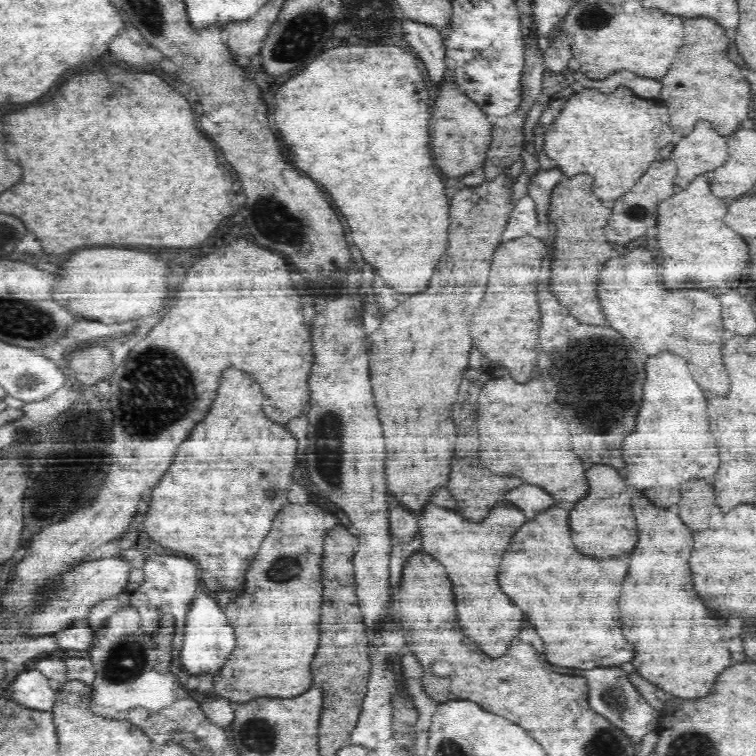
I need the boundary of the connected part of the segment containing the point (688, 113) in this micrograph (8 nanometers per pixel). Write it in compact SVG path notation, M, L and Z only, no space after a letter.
M688 18L684 26L686 40L668 74L662 78L660 100L670 110L672 126L679 137L690 134L698 120L707 120L721 135L729 135L750 112L750 104L753 102L753 99L750 100L753 98L750 95L750 82L728 58L732 40L728 38L728 30L722 24L712 18Z

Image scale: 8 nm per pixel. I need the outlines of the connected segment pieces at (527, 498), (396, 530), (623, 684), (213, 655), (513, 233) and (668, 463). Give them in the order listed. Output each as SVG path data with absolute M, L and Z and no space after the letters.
M523 482L511 490L512 494L506 494L503 500L512 500L518 508L522 508L528 520L534 518L544 508L556 507L555 496L548 494L545 487L536 486L534 483Z
M389 493L390 532L396 542L408 542L419 530L418 511L406 507L394 493Z
M622 666L594 668L594 670L580 672L580 676L582 674L588 678L588 706L590 706L590 710L603 716L612 726L618 728L623 736L633 744L634 748L638 749L642 740L650 732L658 731L661 712L648 704L638 687L622 670Z
M200 590L194 593L186 615L182 652L182 665L186 665L191 674L204 671L212 671L216 674L234 652L234 628L228 622L226 611L220 608L212 594Z
M528 196L522 197L517 200L501 232L503 242L529 233L535 226L538 226L538 222L535 202Z
M660 350L654 356L648 356L646 362L646 382L644 382L644 400L642 408L636 418L636 428L622 441L622 456L624 456L624 478L630 485L636 486L636 490L646 490L650 494L652 502L658 502L658 506L670 506L680 500L680 484L686 478L694 476L710 476L718 470L718 452L716 444L710 432L710 418L706 414L706 396L704 388L700 388L688 370L688 364L678 354L672 354L668 350Z

